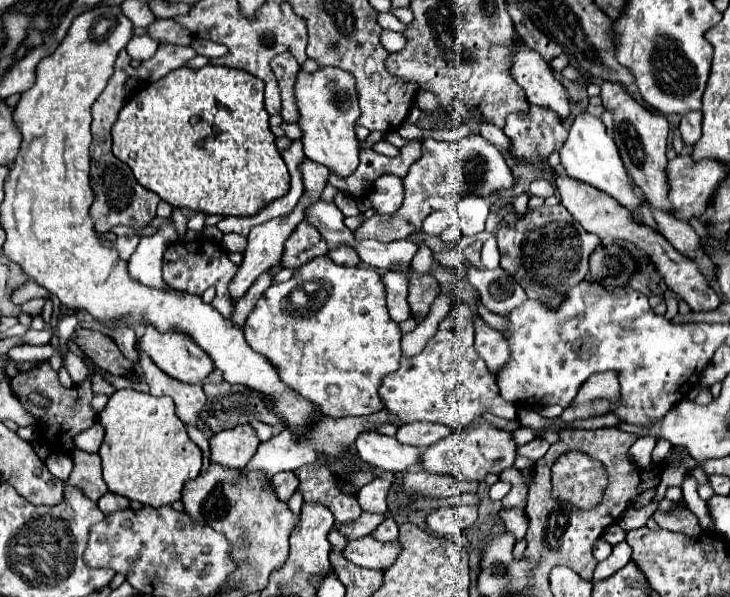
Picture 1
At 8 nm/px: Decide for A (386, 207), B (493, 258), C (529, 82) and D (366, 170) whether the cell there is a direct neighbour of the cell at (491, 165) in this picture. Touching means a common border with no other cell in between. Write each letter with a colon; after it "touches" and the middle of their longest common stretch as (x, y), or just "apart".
A: touches (401, 203)
B: apart
C: apart
D: touches (416, 160)

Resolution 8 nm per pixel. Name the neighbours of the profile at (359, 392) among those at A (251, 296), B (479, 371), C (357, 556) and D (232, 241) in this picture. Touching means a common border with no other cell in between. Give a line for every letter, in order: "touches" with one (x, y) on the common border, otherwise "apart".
A: touches (255, 303)
B: touches (384, 380)
C: apart
D: apart

